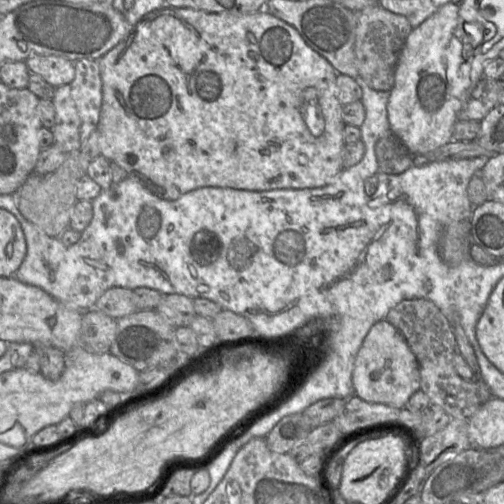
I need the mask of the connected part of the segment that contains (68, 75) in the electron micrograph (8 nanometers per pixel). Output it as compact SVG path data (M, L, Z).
M32 56L26 64L30 73L40 75L55 88L69 84L75 78L74 63L59 56Z

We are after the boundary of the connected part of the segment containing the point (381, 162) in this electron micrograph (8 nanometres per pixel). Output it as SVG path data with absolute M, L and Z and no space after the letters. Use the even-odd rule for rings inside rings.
M392 132L377 142L375 155L379 170L385 174L401 174L413 165L413 156Z

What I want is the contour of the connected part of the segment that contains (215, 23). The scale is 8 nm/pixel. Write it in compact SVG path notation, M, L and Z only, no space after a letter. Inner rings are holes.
M163 6L163 8L151 12L144 16L135 26L131 33L123 39L117 46L111 49L98 60L102 79L102 105L100 118L97 125L99 132L100 155L110 162L115 162L126 170L128 176L135 176L154 194L165 199L172 199L182 196L189 191L203 187L226 187L232 189L244 189L248 191L272 191L272 190L303 190L323 187L335 179L343 170L344 157L344 128L345 123L342 119L342 104L338 100L338 86L336 82L337 72L332 65L321 55L311 49L298 31L286 22L276 18L265 11L247 15L234 15L228 13L207 13L202 10L190 8L173 8Z

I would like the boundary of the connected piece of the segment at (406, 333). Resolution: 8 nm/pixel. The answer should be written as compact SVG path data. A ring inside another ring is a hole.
M423 298L403 300L389 310L385 319L402 334L415 355L419 364L420 389L428 396L432 405L443 408L452 419L468 420L493 397L491 389L482 379L465 380L457 373L453 361L457 352L455 335L448 318L432 301Z

